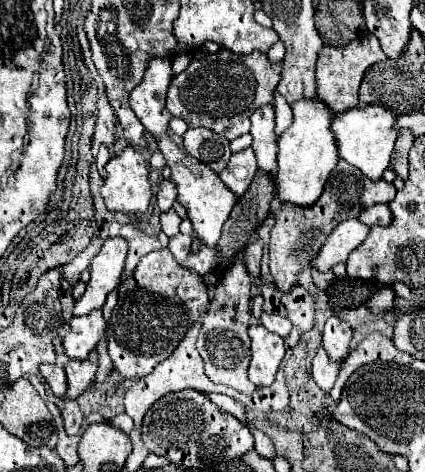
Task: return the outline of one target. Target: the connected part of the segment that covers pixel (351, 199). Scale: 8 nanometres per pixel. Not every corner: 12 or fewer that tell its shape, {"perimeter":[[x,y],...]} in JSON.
{"perimeter":[[340,159],[316,205],[282,205],[270,235],[276,289],[318,255],[340,221],[396,189]]}

